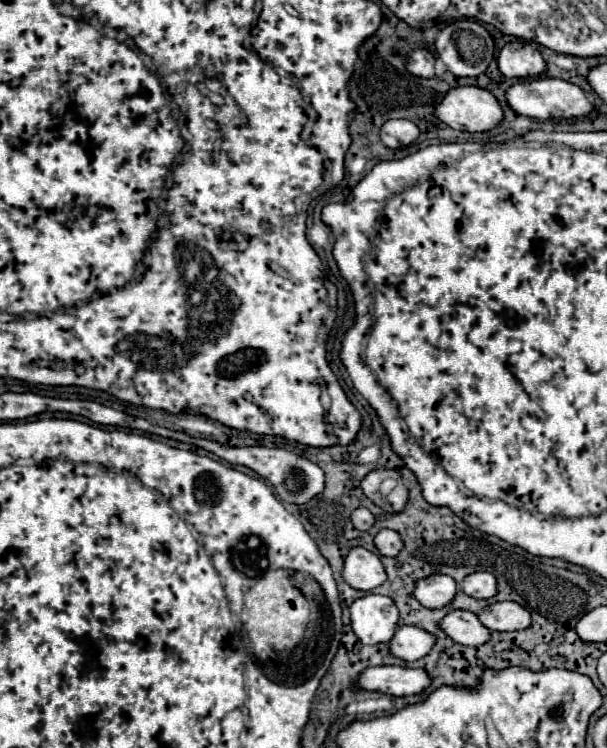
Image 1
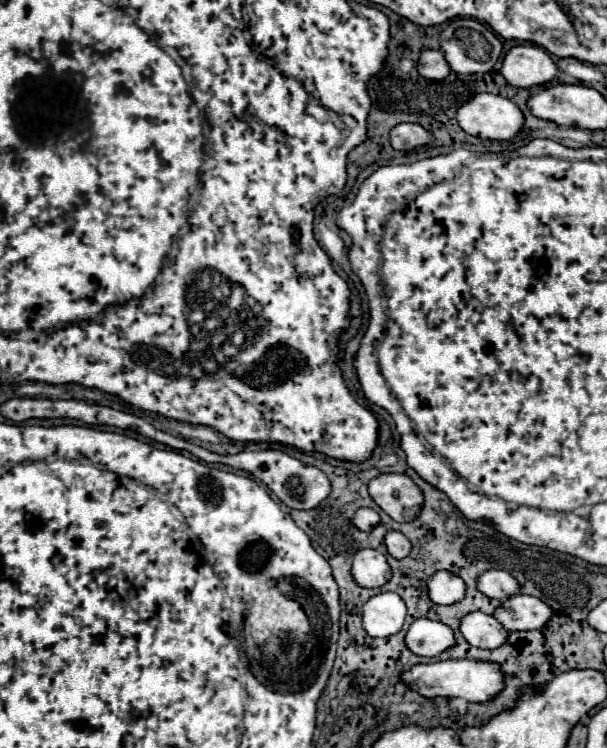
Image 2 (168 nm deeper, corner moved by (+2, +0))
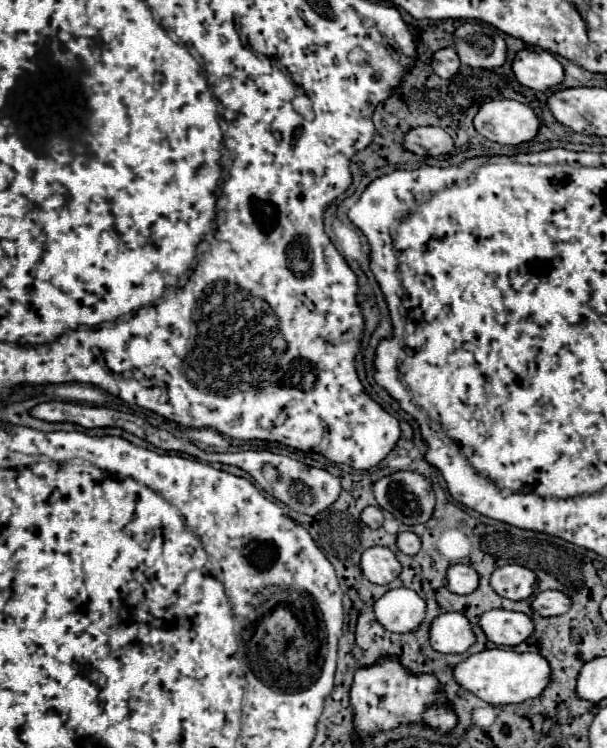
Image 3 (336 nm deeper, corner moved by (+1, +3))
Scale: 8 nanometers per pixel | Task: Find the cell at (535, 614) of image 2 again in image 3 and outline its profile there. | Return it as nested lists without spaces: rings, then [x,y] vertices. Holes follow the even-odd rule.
[[[546,590],[536,594],[532,608],[542,616],[560,616],[570,610],[570,596],[558,590]]]

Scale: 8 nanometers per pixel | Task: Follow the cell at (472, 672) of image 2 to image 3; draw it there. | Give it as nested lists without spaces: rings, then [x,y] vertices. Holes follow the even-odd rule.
[[[494,648],[472,654],[468,660],[460,662],[454,670],[454,678],[460,686],[476,694],[480,700],[494,706],[504,706],[504,704],[526,702],[530,698],[540,696],[550,682],[550,664],[544,656],[538,656],[536,652],[514,652],[514,650]]]

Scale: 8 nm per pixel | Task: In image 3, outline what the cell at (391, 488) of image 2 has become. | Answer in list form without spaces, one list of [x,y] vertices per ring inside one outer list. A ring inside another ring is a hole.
[[[396,472],[374,484],[378,506],[388,510],[402,524],[428,522],[434,514],[436,496],[430,480],[416,472]]]

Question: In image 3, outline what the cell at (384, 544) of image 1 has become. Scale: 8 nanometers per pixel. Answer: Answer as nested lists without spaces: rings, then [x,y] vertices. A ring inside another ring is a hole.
[[[402,532],[398,534],[398,548],[404,554],[416,554],[420,550],[420,536],[414,532]]]

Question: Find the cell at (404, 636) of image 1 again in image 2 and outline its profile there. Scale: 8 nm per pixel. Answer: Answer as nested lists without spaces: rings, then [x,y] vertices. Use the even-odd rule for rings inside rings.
[[[431,619],[413,621],[405,637],[405,645],[409,647],[409,651],[421,657],[435,657],[453,643],[455,643],[453,631],[441,621]]]

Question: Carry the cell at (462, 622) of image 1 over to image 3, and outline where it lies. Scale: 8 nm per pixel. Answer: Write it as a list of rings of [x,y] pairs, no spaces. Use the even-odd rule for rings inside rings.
[[[488,610],[480,618],[480,626],[496,646],[518,646],[532,636],[534,624],[530,616],[512,610]]]

